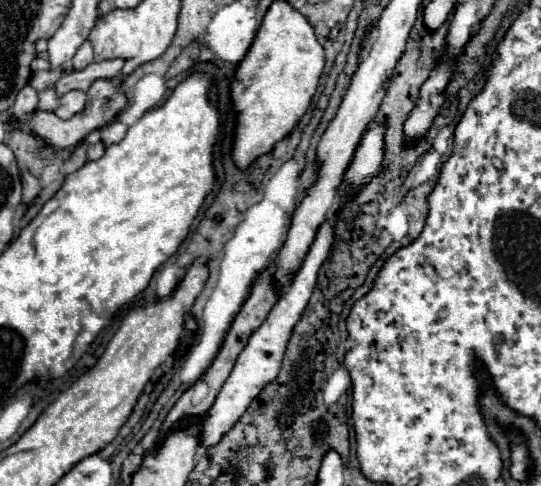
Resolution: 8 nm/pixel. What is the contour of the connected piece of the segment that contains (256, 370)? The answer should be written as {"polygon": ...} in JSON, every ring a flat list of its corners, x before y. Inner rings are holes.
{"polygon":[[329,218,319,228,319,232,315,236,315,242,311,244,311,250,307,252,307,258,305,258,301,270,297,272,297,276,293,278,291,286,283,292,283,296,271,308,271,312,265,318,265,322,251,334,251,338,245,344,243,352,239,354,239,358,237,358,237,362,235,362,229,378,225,380,219,396,215,398,213,406,207,412,207,420,203,422,203,434,201,434,203,446,219,442,221,436,223,436,223,432,227,432,227,428,231,428,231,424,235,424,235,420,239,420,239,416,247,410,247,404,251,404,251,400,255,398,255,394,259,394,259,388,263,388,263,384,267,384,267,380,273,380,279,374,283,352,287,348,287,340,291,336,291,330,297,324,297,320,301,318,301,312,305,310,305,306,309,302,309,296,311,296,311,292,315,288,315,280,317,280,317,272,319,272,321,264,329,256,329,250,331,250,331,244,333,244,333,228,335,228,335,222,337,222,335,218]]}

